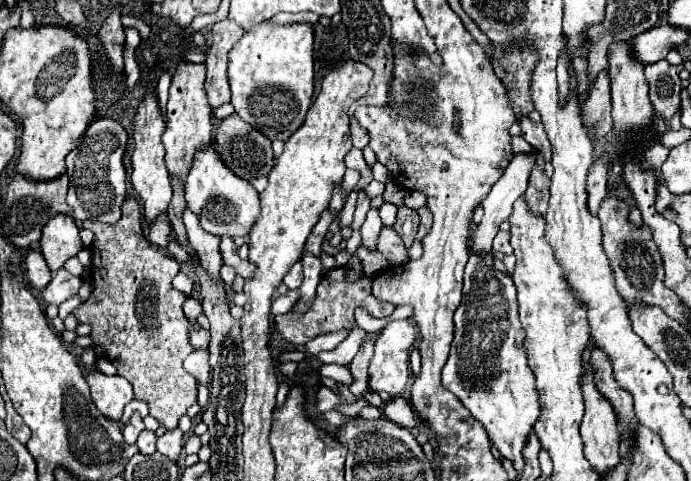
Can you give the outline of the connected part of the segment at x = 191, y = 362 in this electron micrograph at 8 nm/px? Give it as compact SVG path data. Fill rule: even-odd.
M194 350L186 360L184 360L186 372L190 372L198 384L208 384L210 382L210 364L208 364L208 350Z

